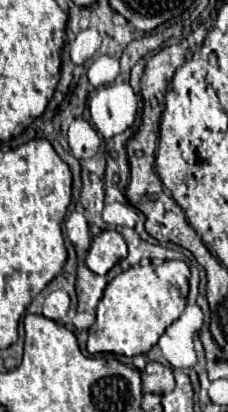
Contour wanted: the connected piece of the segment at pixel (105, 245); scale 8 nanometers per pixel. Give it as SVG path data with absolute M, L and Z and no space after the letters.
M103 230L99 236L95 236L85 264L95 274L107 274L123 258L127 258L127 244L123 236L115 230Z

